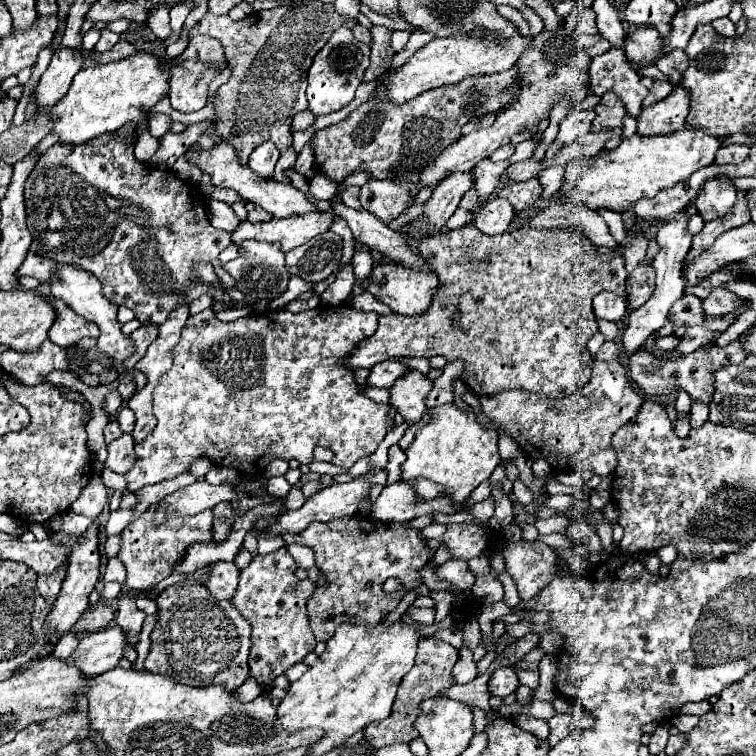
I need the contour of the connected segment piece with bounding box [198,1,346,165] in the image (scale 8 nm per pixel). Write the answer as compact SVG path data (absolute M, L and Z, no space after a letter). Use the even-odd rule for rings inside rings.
M310 1L306 7L274 7L268 11L256 11L242 21L234 21L228 15L214 15L208 11L204 19L198 23L198 33L216 37L226 51L228 65L232 69L230 79L208 99L214 107L214 129L216 135L234 147L240 165L248 163L250 151L264 141L274 141L278 151L284 153L292 145L292 117L298 111L308 107L306 103L306 71L310 69L312 57L326 45L330 35L340 27L346 25L346 19L334 11L332 3Z

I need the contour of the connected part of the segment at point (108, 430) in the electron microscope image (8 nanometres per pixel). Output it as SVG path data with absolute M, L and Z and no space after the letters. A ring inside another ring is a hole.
M110 419L110 421L108 421L108 425L104 427L104 439L106 439L106 443L114 441L114 439L116 439L116 437L120 437L120 435L122 435L122 429L120 429L118 421L116 421L116 419Z

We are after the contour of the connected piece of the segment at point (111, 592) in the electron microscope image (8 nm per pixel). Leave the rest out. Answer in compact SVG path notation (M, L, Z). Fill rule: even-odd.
M106 583L104 591L102 591L102 599L108 601L108 603L116 603L120 593L122 593L122 585L120 583Z

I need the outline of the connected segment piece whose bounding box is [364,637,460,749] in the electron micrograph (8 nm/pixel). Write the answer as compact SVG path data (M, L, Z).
M422 637L418 641L418 655L416 655L416 663L412 667L412 671L408 675L402 677L400 685L398 685L398 693L392 705L392 713L388 719L380 721L380 723L372 723L364 729L364 739L370 743L370 747L380 749L386 745L396 745L396 743L408 743L414 737L418 737L418 731L414 729L414 719L418 715L418 705L424 699L436 697L442 689L450 687L452 681L452 667L458 661L458 649L436 639L436 637Z

